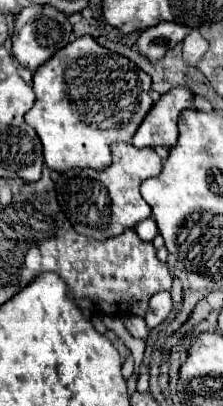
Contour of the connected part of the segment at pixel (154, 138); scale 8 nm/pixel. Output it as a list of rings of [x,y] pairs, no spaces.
[[[187,87],[169,89],[165,95],[161,95],[161,99],[151,107],[147,117],[141,121],[131,143],[135,147],[157,147],[157,145],[161,145],[165,149],[171,149],[177,141],[177,119],[179,119],[179,113],[183,109],[193,109],[193,93]]]

